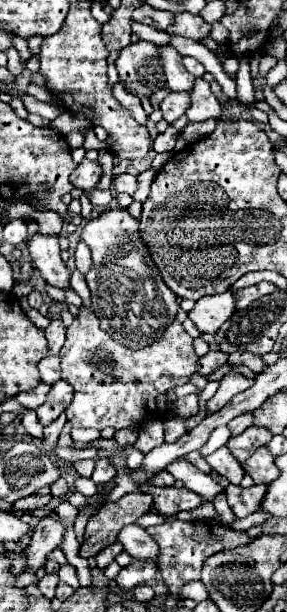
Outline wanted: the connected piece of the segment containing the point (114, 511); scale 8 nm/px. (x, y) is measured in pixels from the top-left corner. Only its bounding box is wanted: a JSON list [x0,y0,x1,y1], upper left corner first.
[79,493,153,557]

